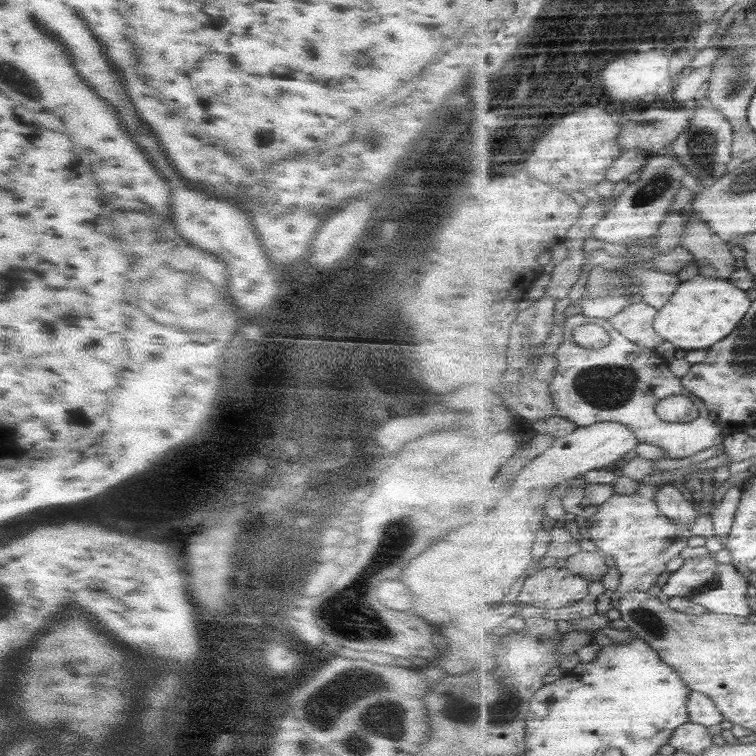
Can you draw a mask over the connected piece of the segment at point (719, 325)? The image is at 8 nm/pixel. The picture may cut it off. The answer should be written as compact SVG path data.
M699 274L684 281L670 302L659 310L655 329L676 348L686 348L688 351L709 350L739 328L754 301L746 290L728 279L710 278Z

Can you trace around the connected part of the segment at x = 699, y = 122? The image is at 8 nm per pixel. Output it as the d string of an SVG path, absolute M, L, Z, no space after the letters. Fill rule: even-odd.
M701 101L696 109L698 112L690 119L690 127L676 139L669 150L680 162L684 162L684 166L692 172L692 175L702 180L703 187L708 187L729 173L728 166L735 157L733 152L735 127L731 124L731 120L714 106L706 107L706 104Z

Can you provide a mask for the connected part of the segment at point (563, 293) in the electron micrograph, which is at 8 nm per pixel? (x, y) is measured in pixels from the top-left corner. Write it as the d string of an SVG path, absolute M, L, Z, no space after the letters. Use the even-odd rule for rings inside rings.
M584 240L570 242L570 256L566 256L564 262L560 262L552 272L552 280L545 290L545 295L554 297L556 300L568 298L572 288L580 282L582 266L586 264L586 250Z

